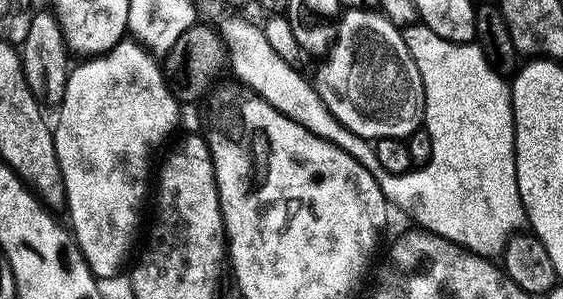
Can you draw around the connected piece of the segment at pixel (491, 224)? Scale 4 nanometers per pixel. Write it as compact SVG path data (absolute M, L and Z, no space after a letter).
M419 21L402 28L402 32L409 57L413 57L417 73L421 73L423 127L432 142L432 156L426 164L416 166L404 175L394 175L388 171L379 175L377 185L381 185L381 193L388 204L392 208L400 207L419 226L416 228L440 240L448 239L443 241L459 249L466 248L473 255L502 256L512 235L522 228L519 226L527 223L521 193L517 189L515 122L508 80L492 67L474 41L454 43L445 37L437 37L433 29L423 26Z

